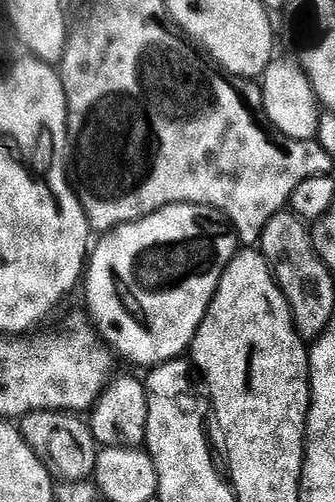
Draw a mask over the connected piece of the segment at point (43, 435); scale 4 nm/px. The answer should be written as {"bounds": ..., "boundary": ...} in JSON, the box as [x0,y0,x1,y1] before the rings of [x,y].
{"bounds":[19,411,99,483],"boundary":[[[33,411],[30,415],[21,416],[19,430],[35,457],[39,457],[54,480],[61,483],[84,483],[92,476],[99,444],[88,422],[80,414],[68,411]]]}

